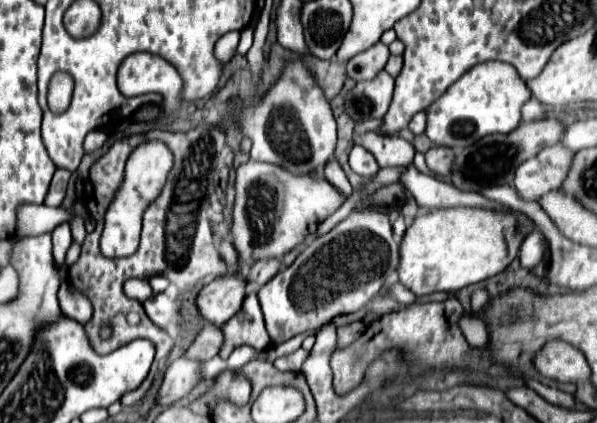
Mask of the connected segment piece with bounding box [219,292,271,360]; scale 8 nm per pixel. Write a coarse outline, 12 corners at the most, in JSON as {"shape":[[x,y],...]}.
{"shape":[[255,292],[223,326],[223,360],[241,344],[271,345]]}

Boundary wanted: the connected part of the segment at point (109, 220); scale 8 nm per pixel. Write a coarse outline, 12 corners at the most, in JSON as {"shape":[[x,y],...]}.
{"shape":[[163,142],[131,152],[123,190],[105,216],[101,252],[127,257],[143,208],[161,192],[173,156]]}

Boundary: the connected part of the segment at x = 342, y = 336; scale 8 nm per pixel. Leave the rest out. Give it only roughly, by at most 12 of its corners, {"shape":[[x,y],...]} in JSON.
{"shape":[[363,322],[341,326],[337,348],[351,346],[363,334]]}

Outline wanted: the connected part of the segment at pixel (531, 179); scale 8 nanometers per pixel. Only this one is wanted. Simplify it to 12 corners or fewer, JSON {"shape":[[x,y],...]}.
{"shape":[[545,148],[517,168],[513,188],[537,202],[563,184],[573,152]]}

